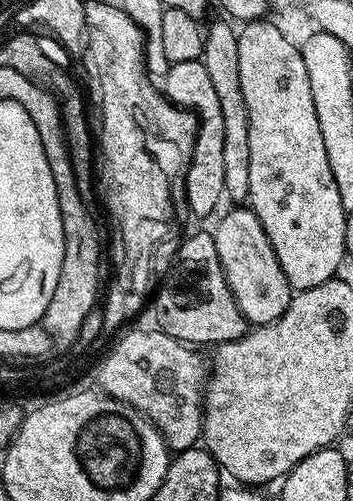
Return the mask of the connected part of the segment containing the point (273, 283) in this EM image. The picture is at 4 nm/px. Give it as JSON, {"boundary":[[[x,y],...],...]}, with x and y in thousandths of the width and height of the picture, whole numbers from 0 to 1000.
{"boundary":[[[683,407],[660,417],[671,419],[643,421],[618,439],[615,459],[601,461],[609,503],[626,521],[637,555],[649,561],[654,583],[666,591],[666,607],[688,623],[697,645],[720,653],[754,651],[790,639],[790,631],[813,623],[836,581],[819,569],[813,551],[802,551],[802,535],[790,535],[790,519],[773,499],[739,489],[742,493],[717,491],[683,507],[683,451],[725,453],[728,433],[703,409]]]}

